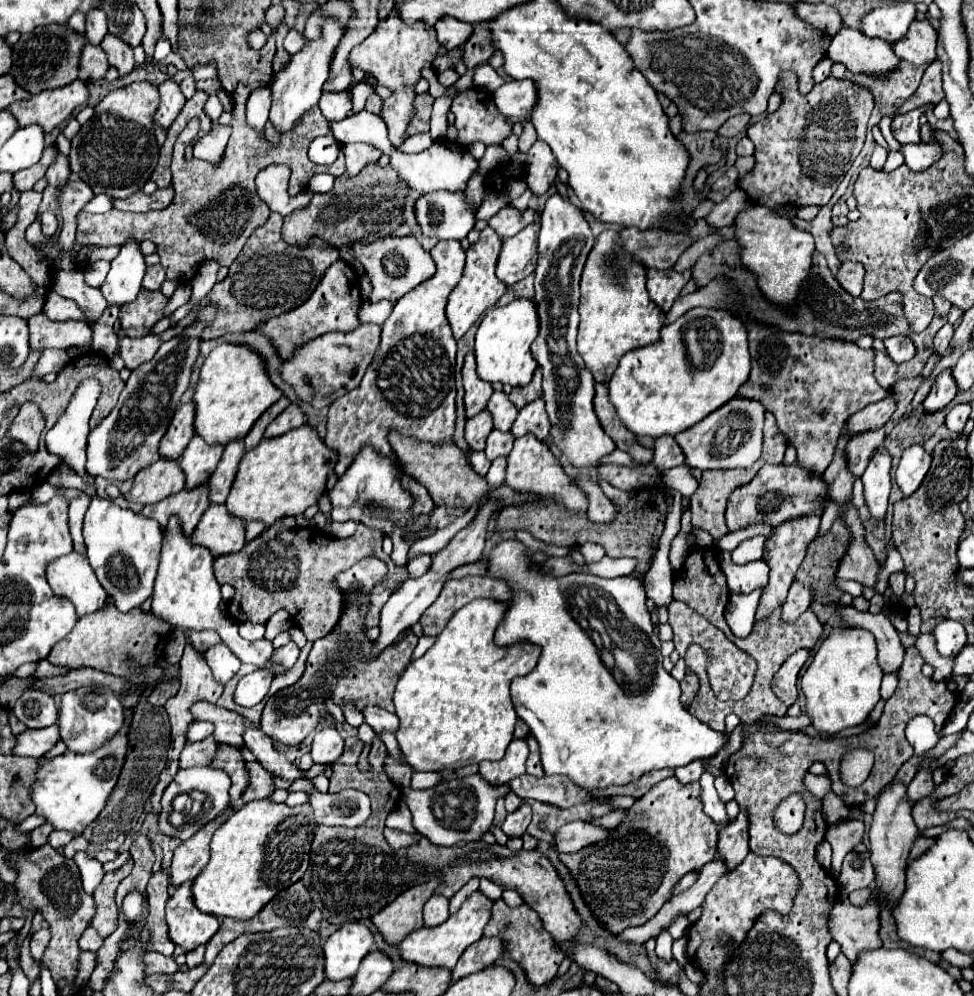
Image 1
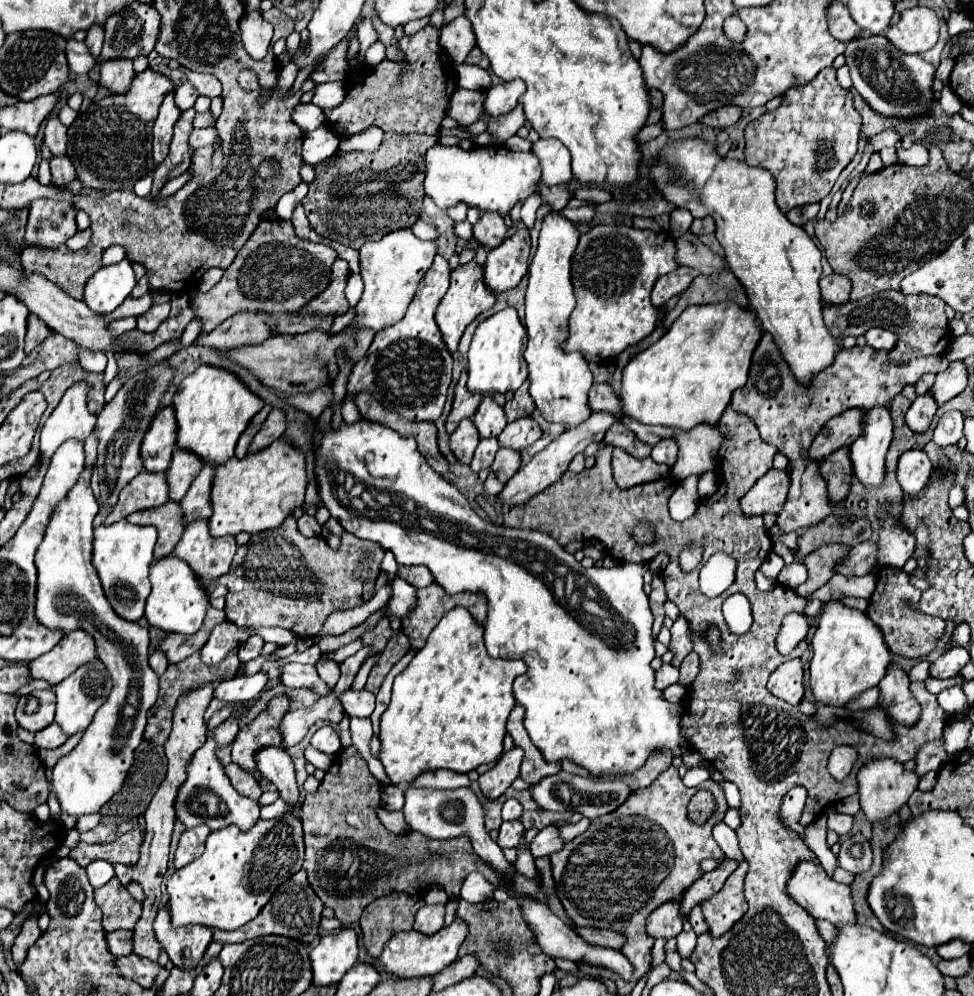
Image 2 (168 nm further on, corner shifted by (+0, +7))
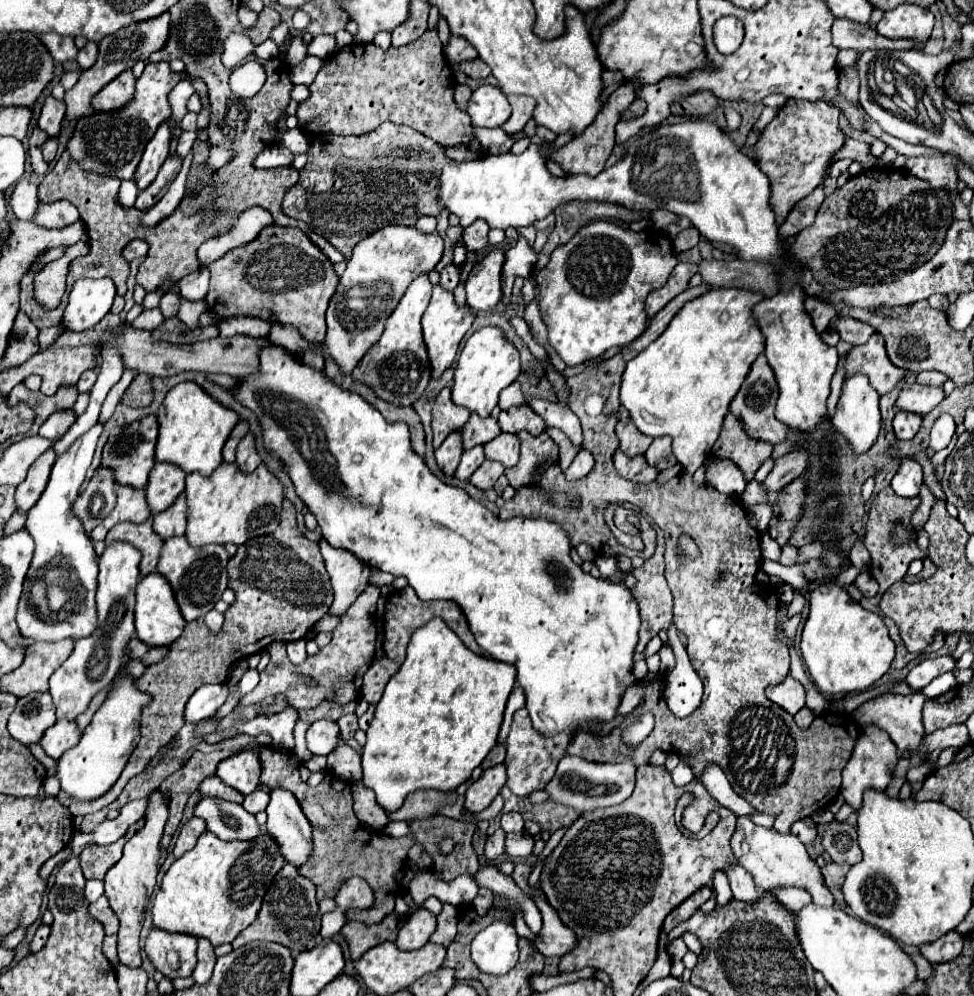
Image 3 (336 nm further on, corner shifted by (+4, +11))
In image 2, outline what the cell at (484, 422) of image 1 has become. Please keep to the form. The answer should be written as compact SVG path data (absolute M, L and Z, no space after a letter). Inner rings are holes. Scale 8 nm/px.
M463 419L457 427L457 431L451 433L451 437L449 437L449 447L451 447L453 455L457 457L459 463L465 463L465 465L471 463L477 443L479 443L479 433L471 419Z

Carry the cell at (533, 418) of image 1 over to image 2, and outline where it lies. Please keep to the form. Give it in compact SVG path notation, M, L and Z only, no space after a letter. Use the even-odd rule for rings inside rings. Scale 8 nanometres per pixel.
M527 417L527 419L517 419L517 421L509 423L497 439L499 439L499 447L523 451L525 447L535 443L539 439L539 435L543 435L539 425L533 421L533 417Z

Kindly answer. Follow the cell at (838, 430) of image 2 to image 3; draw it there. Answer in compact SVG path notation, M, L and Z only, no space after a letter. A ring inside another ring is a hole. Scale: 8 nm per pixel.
M801 449L801 451L791 451L787 455L783 455L781 459L775 461L773 471L769 473L767 487L771 487L771 493L781 491L785 485L789 485L795 477L799 477L809 465L809 451Z

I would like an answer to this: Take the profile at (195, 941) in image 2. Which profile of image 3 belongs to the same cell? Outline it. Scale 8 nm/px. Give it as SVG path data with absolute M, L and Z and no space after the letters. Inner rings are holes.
M155 927L145 939L145 953L165 977L191 977L197 965L197 939Z

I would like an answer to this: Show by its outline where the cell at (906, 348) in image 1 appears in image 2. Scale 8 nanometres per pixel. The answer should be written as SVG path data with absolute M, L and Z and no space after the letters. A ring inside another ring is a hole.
M867 329L863 333L865 343L873 349L883 349L883 351L891 351L895 347L895 335L891 335L891 331L885 329Z

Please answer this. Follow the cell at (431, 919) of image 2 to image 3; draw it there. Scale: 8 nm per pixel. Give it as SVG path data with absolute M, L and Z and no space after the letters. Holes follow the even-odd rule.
M419 907L417 911L413 911L409 915L409 919L401 927L395 943L401 949L419 949L429 941L435 927L437 927L437 917L431 911L427 911L425 907Z

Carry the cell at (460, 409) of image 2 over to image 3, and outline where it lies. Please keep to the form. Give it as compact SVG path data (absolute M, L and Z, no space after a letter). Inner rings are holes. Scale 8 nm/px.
M445 387L433 405L433 447L437 449L451 429L461 429L469 419L469 411L451 401L451 389Z

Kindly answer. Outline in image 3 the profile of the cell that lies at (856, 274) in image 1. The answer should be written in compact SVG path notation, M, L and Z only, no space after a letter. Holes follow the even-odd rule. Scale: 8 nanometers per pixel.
M807 295L807 311L811 311L811 317L815 317L815 327L819 333L823 333L829 327L831 319L837 315L837 309L829 301L815 295Z

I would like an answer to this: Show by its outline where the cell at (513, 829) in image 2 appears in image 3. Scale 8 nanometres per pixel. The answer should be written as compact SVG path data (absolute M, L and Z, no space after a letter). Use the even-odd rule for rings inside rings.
M497 829L493 835L489 835L489 839L485 843L485 857L489 861L495 861L503 853L505 853L505 831Z

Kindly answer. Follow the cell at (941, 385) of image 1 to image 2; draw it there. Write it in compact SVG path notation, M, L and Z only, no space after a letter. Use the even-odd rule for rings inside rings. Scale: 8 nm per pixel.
M929 393L919 395L919 397L911 403L911 407L907 409L907 413L905 413L905 423L907 423L907 427L909 427L911 431L923 433L923 431L929 429L935 411L937 411L937 405L935 405L933 397L931 397Z

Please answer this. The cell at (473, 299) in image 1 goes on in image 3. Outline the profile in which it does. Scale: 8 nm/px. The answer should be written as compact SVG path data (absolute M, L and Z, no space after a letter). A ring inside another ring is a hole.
M439 283L433 287L433 297L431 303L423 315L423 339L427 343L427 351L431 355L431 367L433 367L433 377L439 377L457 357L459 341L463 335L469 331L471 323L475 321L475 311L469 305L457 305L453 291L447 291Z

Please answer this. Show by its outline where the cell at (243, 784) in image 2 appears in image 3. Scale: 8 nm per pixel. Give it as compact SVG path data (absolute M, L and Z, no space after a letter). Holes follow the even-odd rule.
M211 775L207 777L201 785L199 785L199 793L201 797L223 797L227 801L233 801L233 803L243 803L243 795L239 791L235 791L233 787L229 787L227 783L223 783L219 779L219 775Z

